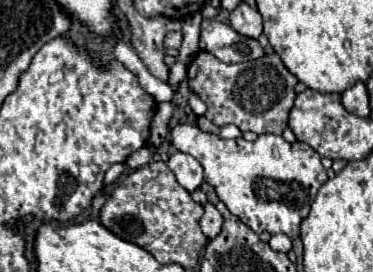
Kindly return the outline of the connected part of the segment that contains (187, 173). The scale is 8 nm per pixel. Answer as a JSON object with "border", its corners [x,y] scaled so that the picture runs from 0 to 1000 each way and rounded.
{"border":[[[483,555],[461,563],[450,585],[450,614],[472,643],[472,665],[509,710],[531,695],[547,665],[542,607],[504,563],[483,563]]]}

